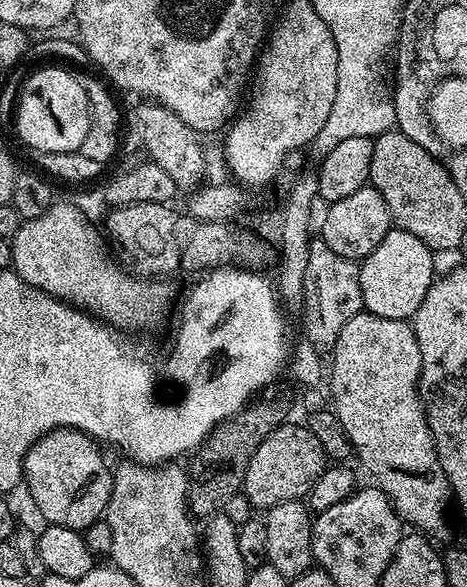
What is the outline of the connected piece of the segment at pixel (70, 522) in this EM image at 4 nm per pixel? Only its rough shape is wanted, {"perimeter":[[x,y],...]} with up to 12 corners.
{"perimeter":[[74,428],[39,438],[22,463],[47,525],[103,519],[114,477]]}

